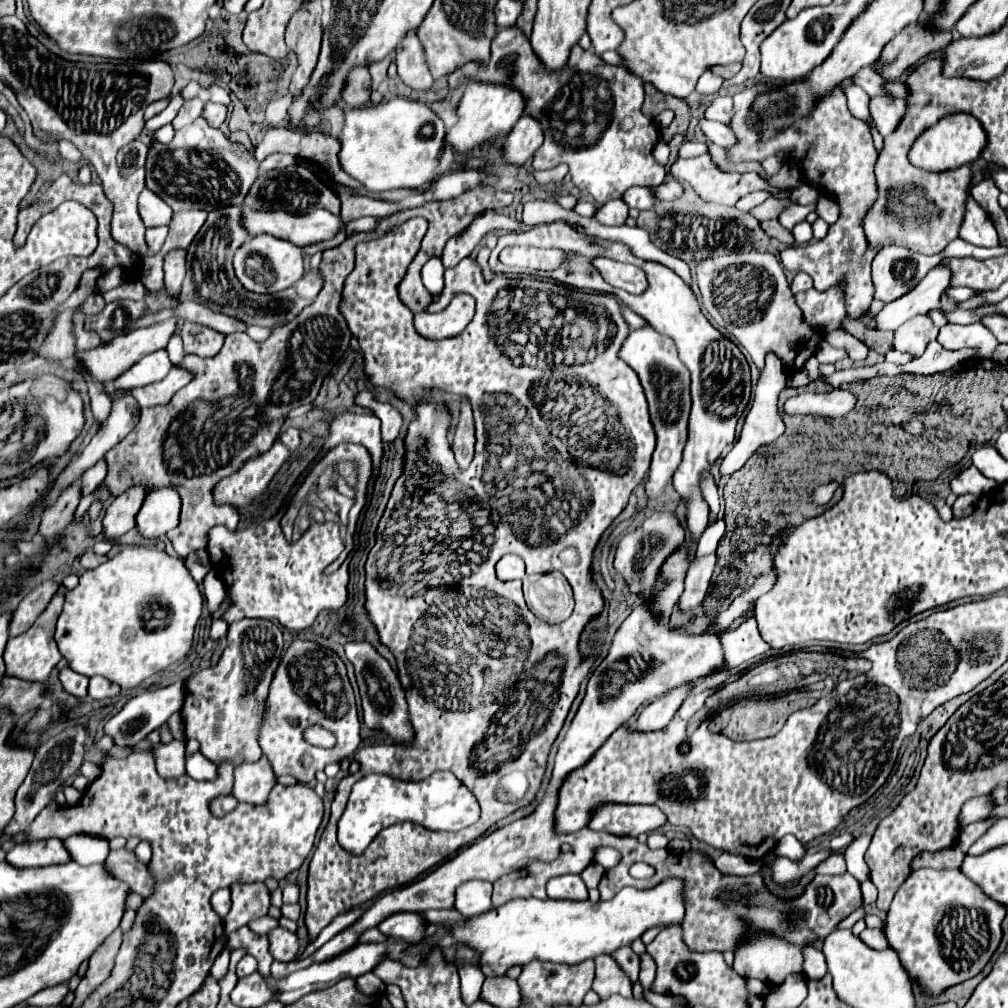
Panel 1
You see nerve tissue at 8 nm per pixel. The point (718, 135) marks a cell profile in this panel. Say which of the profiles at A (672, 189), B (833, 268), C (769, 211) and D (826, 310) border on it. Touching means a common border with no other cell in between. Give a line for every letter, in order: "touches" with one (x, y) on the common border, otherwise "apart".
A: apart
B: touches (736, 137)
C: apart
D: apart

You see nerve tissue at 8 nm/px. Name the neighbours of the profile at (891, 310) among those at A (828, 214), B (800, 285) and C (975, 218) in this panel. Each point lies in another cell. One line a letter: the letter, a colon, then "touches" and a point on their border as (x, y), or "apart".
A: apart
B: apart
C: apart

